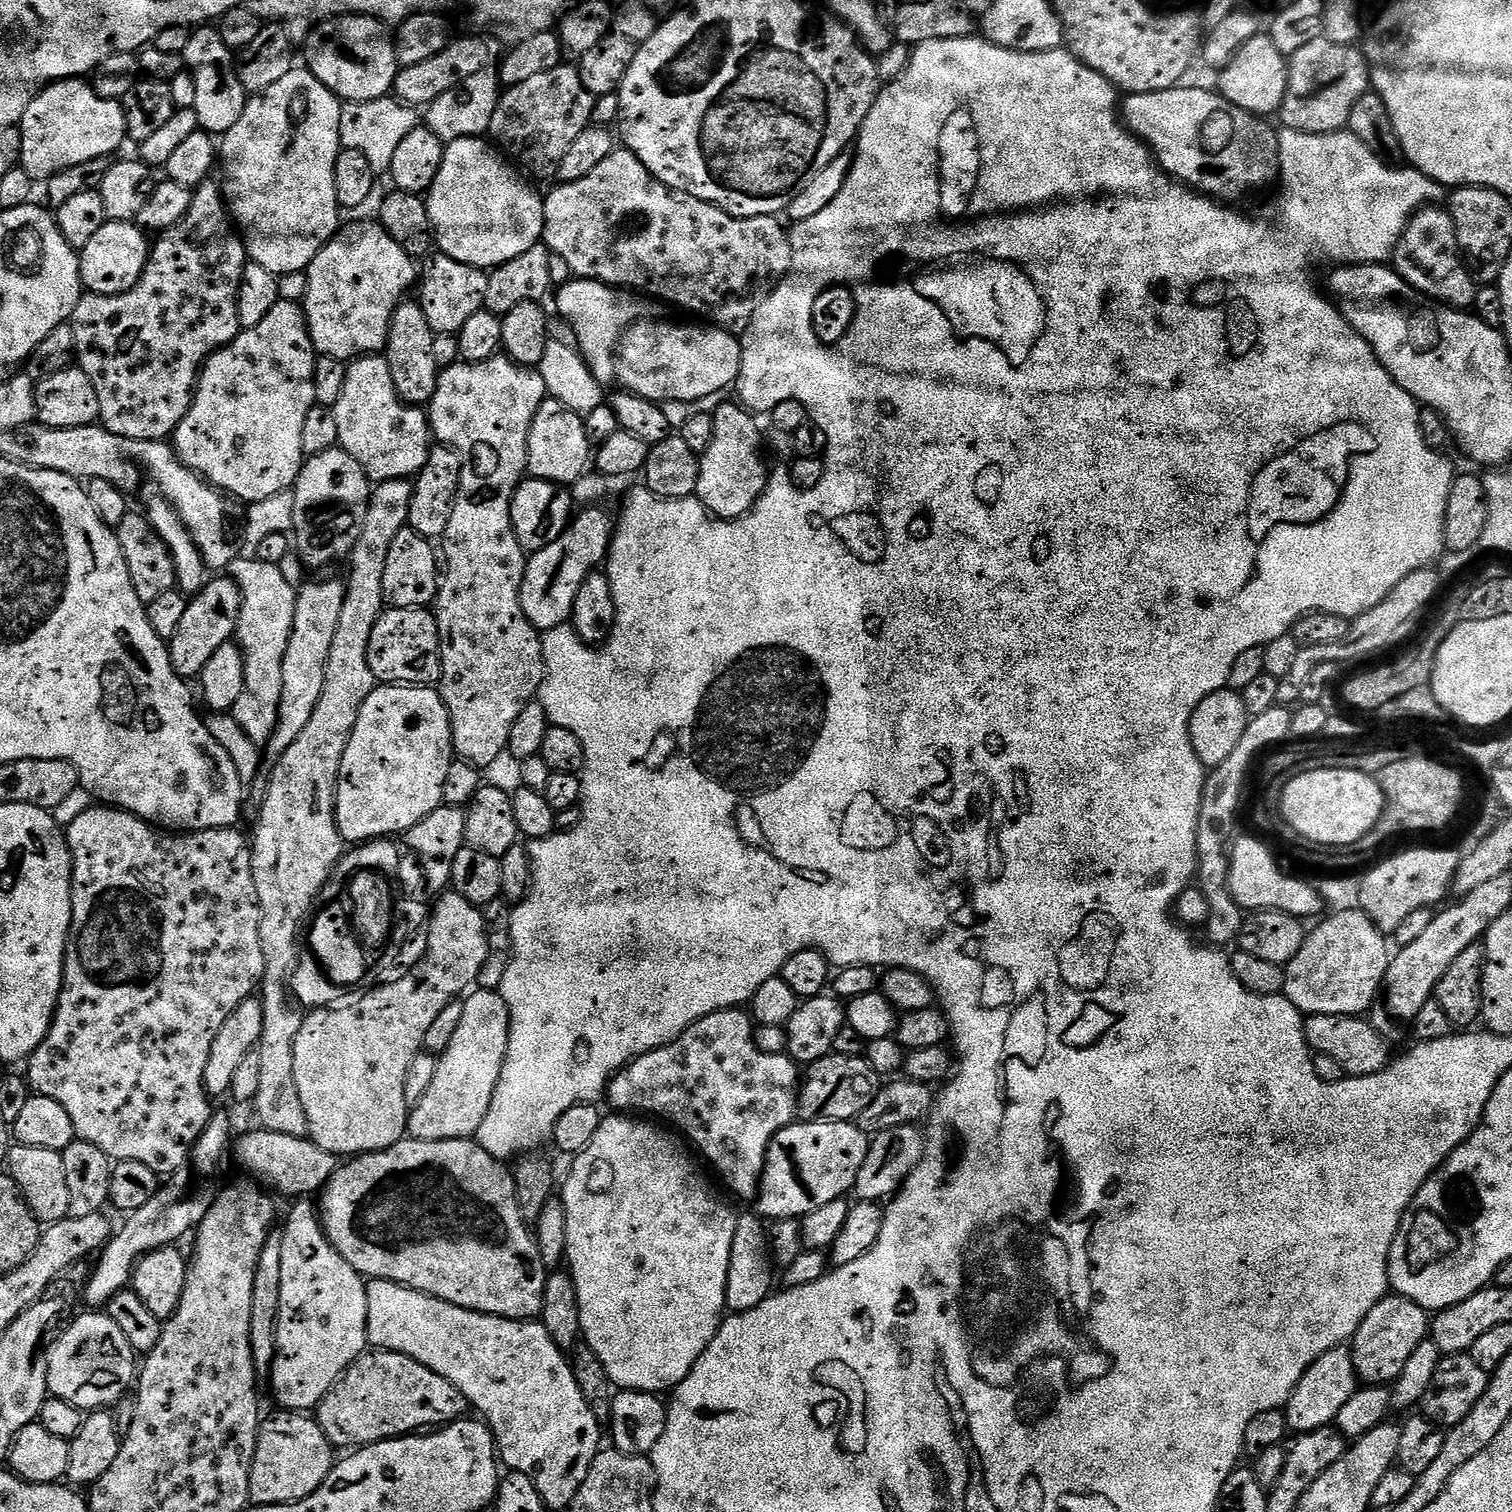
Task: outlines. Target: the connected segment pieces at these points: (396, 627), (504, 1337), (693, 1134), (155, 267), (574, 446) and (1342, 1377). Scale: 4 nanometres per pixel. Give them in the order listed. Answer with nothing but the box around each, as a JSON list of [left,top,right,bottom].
[[368,607,442,685],[366,1280,602,1509],[606,1007,801,1201],[71,182,249,441],[527,398,590,486],[1286,1346,1357,1434]]

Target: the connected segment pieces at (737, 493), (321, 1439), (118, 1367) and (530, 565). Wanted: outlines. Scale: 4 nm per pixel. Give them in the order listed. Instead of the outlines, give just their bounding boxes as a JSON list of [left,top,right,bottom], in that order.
[[695,402,770,520],[248,1410,334,1506],[47,1310,138,1410],[520,506,613,633]]

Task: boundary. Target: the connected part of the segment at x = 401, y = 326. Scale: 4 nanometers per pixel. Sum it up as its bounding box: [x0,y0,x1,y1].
[386,299,442,406]

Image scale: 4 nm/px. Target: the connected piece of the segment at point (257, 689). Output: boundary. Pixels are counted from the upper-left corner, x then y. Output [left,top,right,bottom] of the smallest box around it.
[228,556,297,746]

